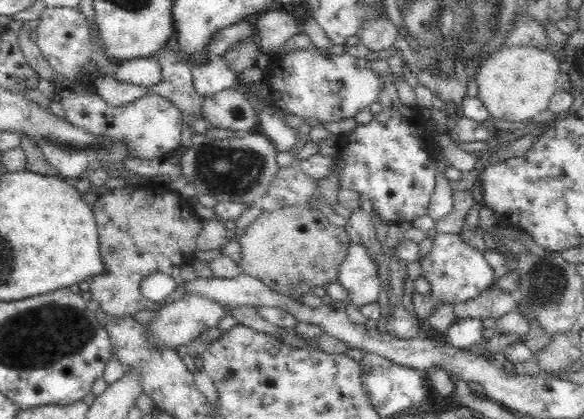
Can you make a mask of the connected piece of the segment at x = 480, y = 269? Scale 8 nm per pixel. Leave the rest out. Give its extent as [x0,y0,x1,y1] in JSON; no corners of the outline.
[419,233,493,302]

